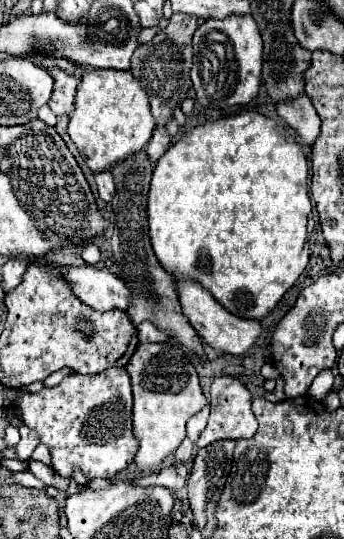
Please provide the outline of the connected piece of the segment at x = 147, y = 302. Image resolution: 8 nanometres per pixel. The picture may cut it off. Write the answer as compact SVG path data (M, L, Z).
M140 151L140 153L132 153L130 157L126 157L124 161L120 163L114 163L110 167L110 173L114 177L114 183L116 183L116 193L114 193L114 199L112 199L112 211L114 211L114 233L112 233L112 257L114 261L118 263L120 267L120 277L126 281L128 289L132 289L134 293L134 301L128 309L128 317L132 319L134 325L140 325L142 321L152 321L156 327L164 329L164 331L170 331L174 339L178 339L184 347L190 347L192 351L196 351L202 359L204 353L202 353L202 341L200 337L196 335L196 331L190 327L188 319L182 315L182 309L180 309L180 303L178 303L178 293L176 293L176 287L174 287L174 279L172 275L160 265L160 261L156 259L154 251L152 251L152 245L150 245L150 235L148 235L148 215L146 215L146 201L148 201L148 187L150 187L150 177L152 177L152 171L154 171L154 163L150 161L150 157L146 155L146 151Z

